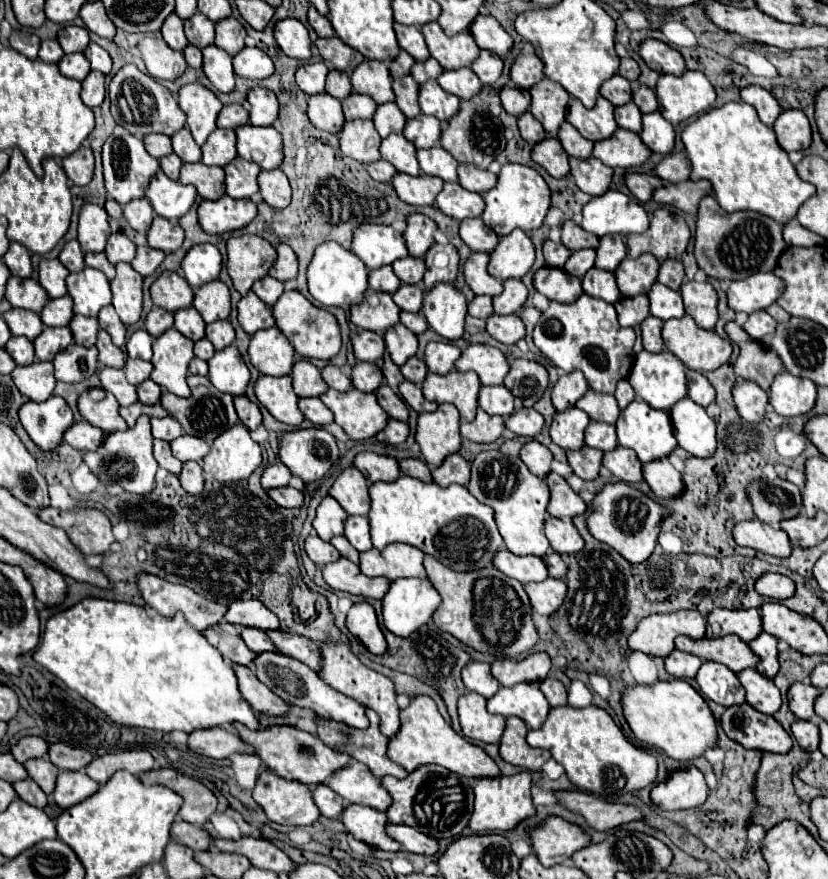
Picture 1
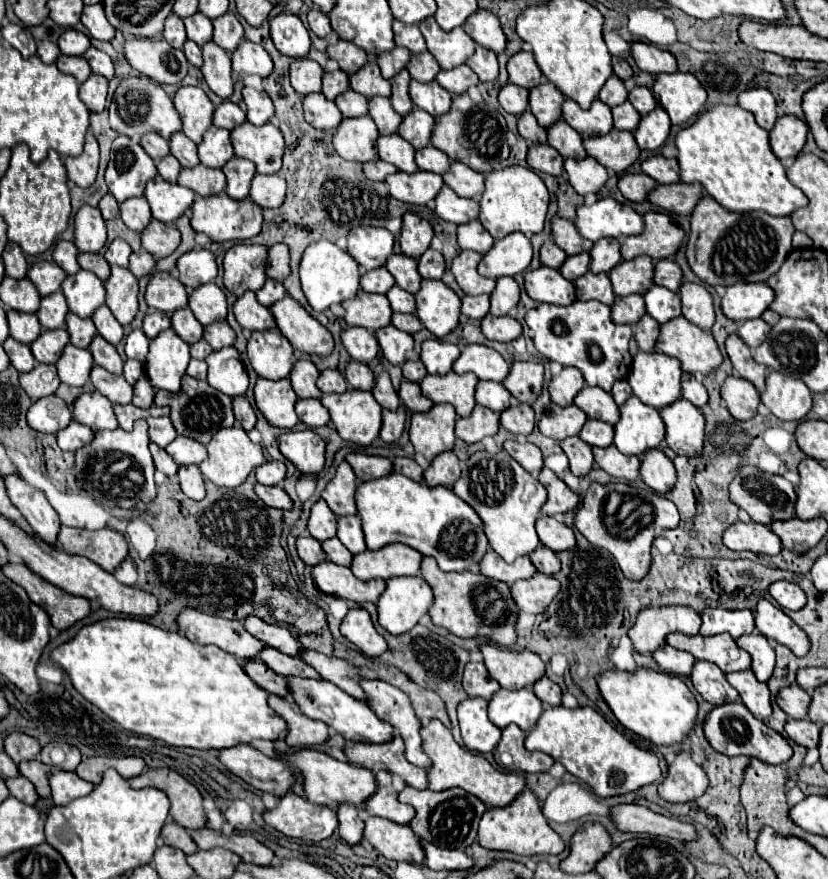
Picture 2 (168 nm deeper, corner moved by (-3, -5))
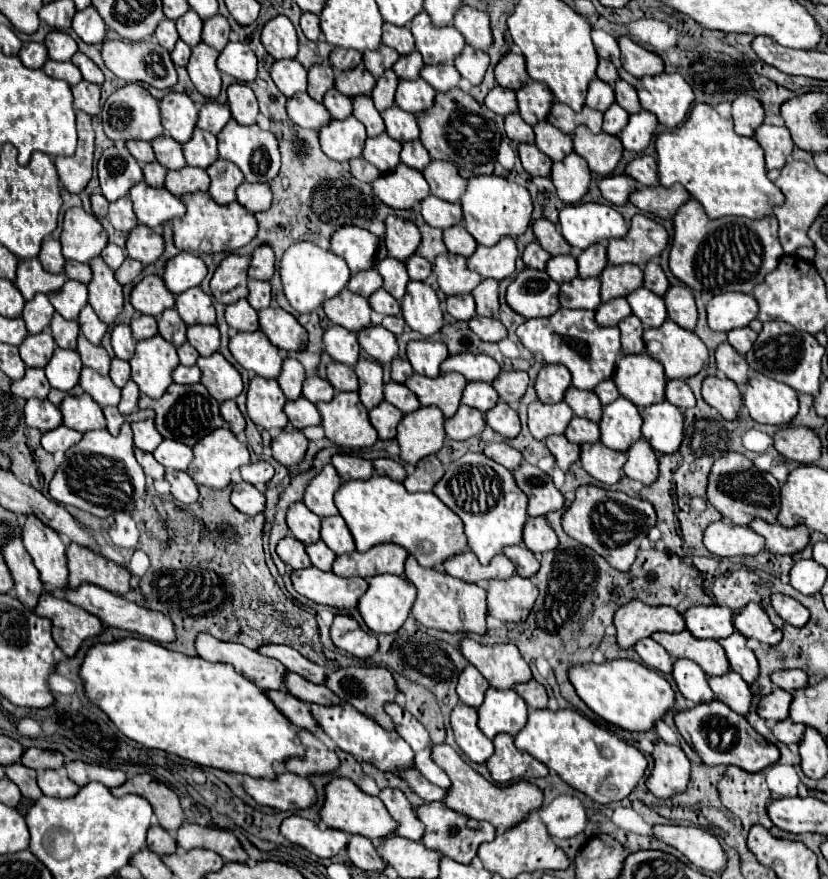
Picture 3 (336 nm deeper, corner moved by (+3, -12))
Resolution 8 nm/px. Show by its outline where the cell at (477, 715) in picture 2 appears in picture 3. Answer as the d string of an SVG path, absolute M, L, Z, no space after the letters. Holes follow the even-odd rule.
M459 704L451 712L451 728L457 746L477 764L483 764L493 754L493 742L477 726L477 710Z

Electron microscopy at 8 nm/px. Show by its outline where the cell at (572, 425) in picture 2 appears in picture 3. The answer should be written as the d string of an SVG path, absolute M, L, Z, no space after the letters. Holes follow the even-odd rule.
M535 400L529 404L529 430L537 440L545 440L551 434L563 434L571 418L573 412L565 402L543 404Z

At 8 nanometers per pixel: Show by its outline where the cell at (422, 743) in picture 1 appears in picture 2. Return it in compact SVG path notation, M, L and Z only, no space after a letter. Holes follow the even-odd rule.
M431 719L427 725L421 725L421 735L423 735L423 753L431 759L431 767L427 769L431 791L461 787L467 793L479 797L489 807L503 807L503 805L511 803L523 791L523 787L525 787L523 777L513 775L513 773L501 773L483 755L461 747L453 739L451 731L439 719Z

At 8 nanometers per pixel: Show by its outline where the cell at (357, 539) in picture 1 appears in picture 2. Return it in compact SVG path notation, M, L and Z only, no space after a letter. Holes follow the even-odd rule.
M359 515L339 517L337 537L341 539L341 543L343 543L353 555L367 551L365 537L363 537L363 531L361 531L361 519L359 519Z

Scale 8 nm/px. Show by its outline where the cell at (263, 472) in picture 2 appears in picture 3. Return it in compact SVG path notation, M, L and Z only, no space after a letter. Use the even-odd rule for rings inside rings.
M257 460L257 462L251 462L247 466L243 466L241 470L241 478L253 486L263 486L267 484L271 478L273 478L273 466L265 460Z

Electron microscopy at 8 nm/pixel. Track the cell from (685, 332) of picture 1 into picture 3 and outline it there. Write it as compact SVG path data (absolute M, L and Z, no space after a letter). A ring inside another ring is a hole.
M665 320L659 328L645 330L643 340L647 354L663 364L667 378L689 378L697 374L709 358L707 346L695 332L683 330L671 320Z

